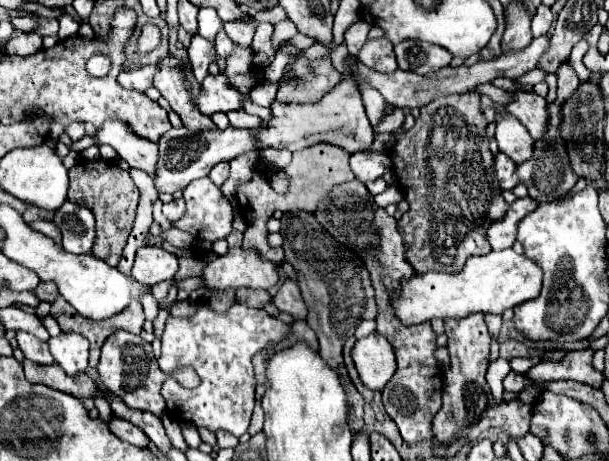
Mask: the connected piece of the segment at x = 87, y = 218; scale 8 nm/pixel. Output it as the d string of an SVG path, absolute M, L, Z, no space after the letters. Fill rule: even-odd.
M66 200L60 210L56 210L52 222L62 232L66 252L90 254L94 242L94 216L88 208Z

